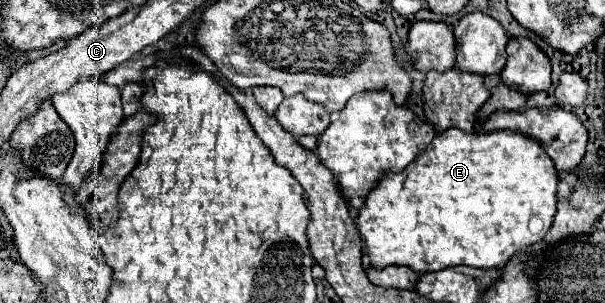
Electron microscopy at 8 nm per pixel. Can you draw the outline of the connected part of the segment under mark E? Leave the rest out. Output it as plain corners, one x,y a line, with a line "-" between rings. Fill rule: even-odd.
447,129
405,171
385,175
369,193
357,219
365,241
363,253
371,257
369,265
377,269
407,265
417,273
429,273
455,265
479,269
503,267
517,251
547,235
557,213
557,183
557,169
535,139
513,131
479,135

